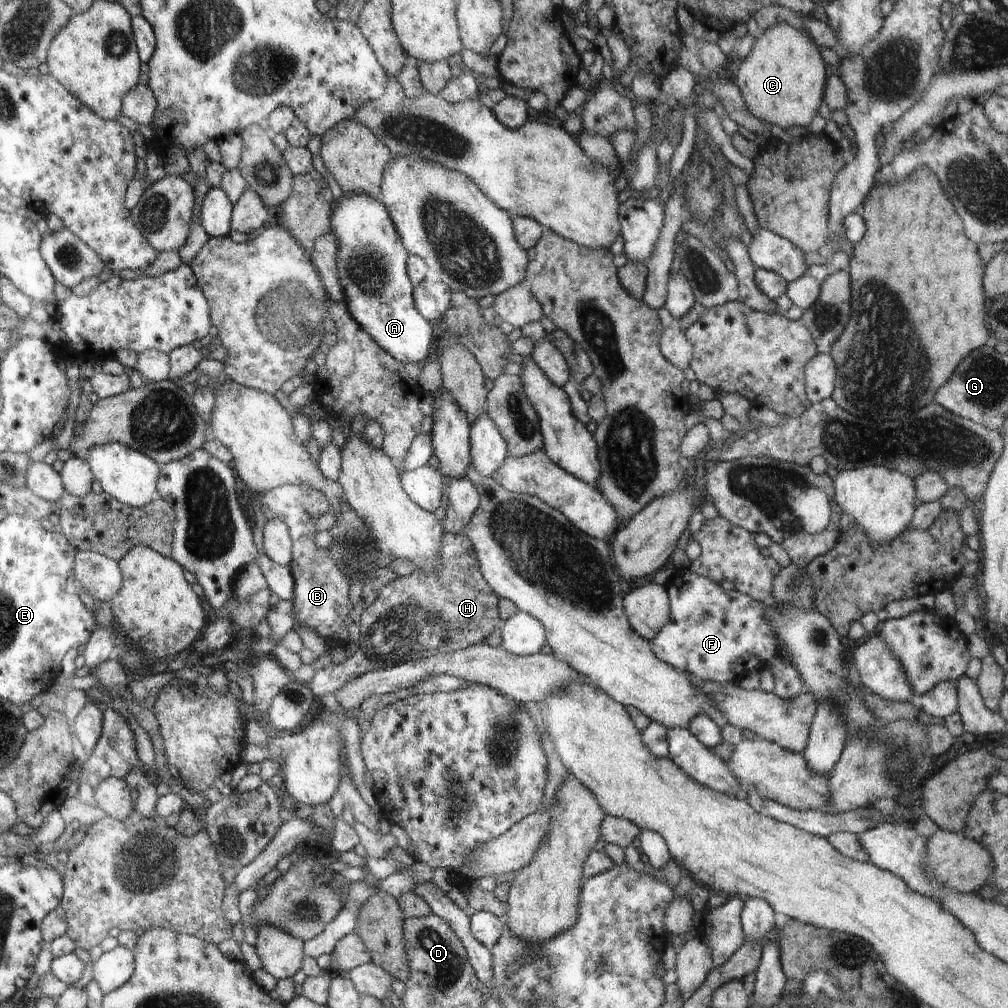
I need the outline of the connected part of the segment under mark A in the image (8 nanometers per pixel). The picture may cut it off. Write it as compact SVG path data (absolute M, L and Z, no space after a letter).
M367 194L342 196L333 206L331 230L338 243L337 269L350 314L376 344L398 362L418 364L432 352L437 342L432 337L432 323L416 310L413 284L407 273L409 252L399 239L387 208Z

